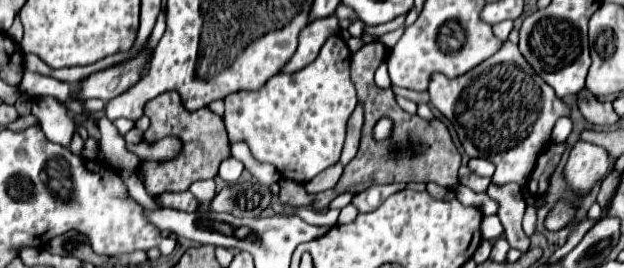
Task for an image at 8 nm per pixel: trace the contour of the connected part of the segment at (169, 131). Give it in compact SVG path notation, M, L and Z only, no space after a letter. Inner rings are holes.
M165 92L165 94L157 96L155 100L149 100L145 106L145 116L151 118L151 126L147 128L147 132L143 136L145 142L155 144L167 136L175 136L183 142L181 152L171 160L167 160L167 162L143 160L139 164L139 172L143 176L145 190L151 196L159 196L165 192L183 192L195 180L215 178L221 160L225 160L229 156L229 138L227 138L221 116L217 116L209 108L199 108L195 112L189 112L185 106L181 106L181 98L177 92Z

